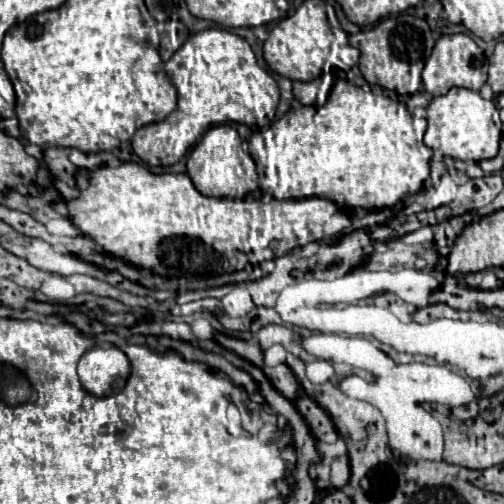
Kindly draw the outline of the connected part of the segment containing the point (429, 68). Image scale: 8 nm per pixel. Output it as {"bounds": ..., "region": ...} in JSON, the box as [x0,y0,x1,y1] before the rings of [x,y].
{"bounds":[422,34,488,96],"region":[[[450,34],[436,40],[434,50],[422,70],[422,84],[430,96],[444,96],[450,88],[460,86],[468,90],[480,90],[486,82],[488,60],[478,44],[468,34]]]}

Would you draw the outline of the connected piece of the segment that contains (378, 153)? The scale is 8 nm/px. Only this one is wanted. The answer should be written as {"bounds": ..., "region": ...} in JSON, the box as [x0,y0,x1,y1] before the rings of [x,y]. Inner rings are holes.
{"bounds":[250,79,433,208],"region":[[[346,79],[335,81],[324,106],[302,106],[288,110],[266,130],[250,136],[250,154],[255,160],[260,188],[276,200],[290,198],[326,198],[340,208],[392,208],[406,196],[418,194],[430,174],[433,150],[424,146],[420,132],[414,128],[414,116],[404,103],[398,104],[382,93],[374,94],[371,87],[360,87]]]}

